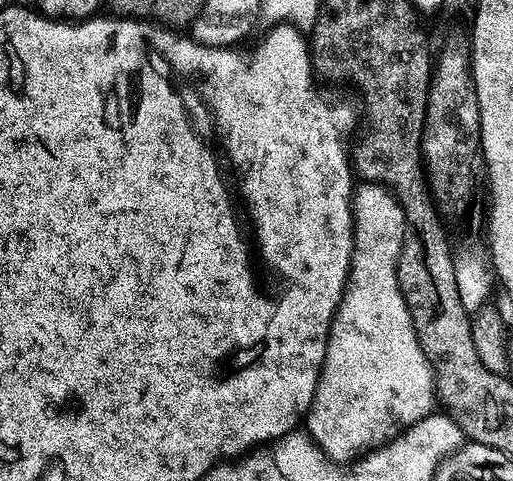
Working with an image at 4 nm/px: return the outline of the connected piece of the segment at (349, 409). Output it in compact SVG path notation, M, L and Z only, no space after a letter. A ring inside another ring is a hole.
M364 182L357 185L354 190L354 225L356 227L356 247L352 253L352 267L348 273L348 283L344 289L344 295L340 301L340 307L336 309L336 315L332 321L332 327L328 333L326 344L326 360L322 364L322 372L318 380L318 388L314 392L312 406L308 409L306 419L306 433L312 439L317 450L329 463L352 464L373 451L378 446L384 446L394 441L406 428L410 428L418 420L430 416L437 409L436 377L432 371L430 360L426 352L422 352L422 344L418 344L418 336L414 332L414 320L410 320L410 308L406 308L406 300L402 296L402 288L398 284L398 260L404 247L406 237L406 210L401 199L389 187L379 186L377 182Z

